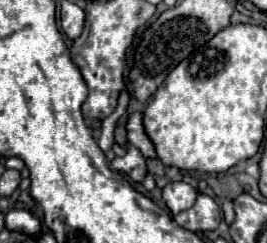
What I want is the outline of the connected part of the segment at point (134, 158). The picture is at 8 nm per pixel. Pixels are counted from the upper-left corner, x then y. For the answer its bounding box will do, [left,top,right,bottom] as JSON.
[111,146,147,182]

